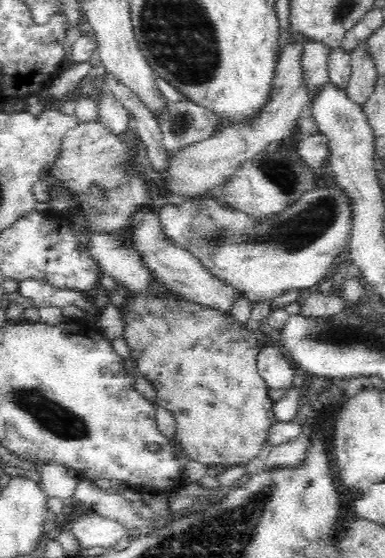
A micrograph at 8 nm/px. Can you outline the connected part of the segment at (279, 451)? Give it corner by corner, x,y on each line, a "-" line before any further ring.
301,434
283,445
273,446
266,458
266,470
301,466
305,462
309,444
311,444
310,437

